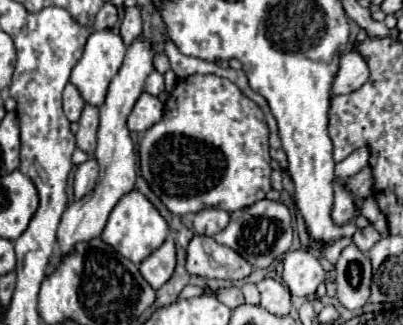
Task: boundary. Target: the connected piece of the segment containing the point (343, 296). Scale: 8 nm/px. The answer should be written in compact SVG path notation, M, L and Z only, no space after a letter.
M354 245L342 249L340 259L336 261L336 283L338 283L338 301L346 309L360 309L370 297L372 267L370 259Z

